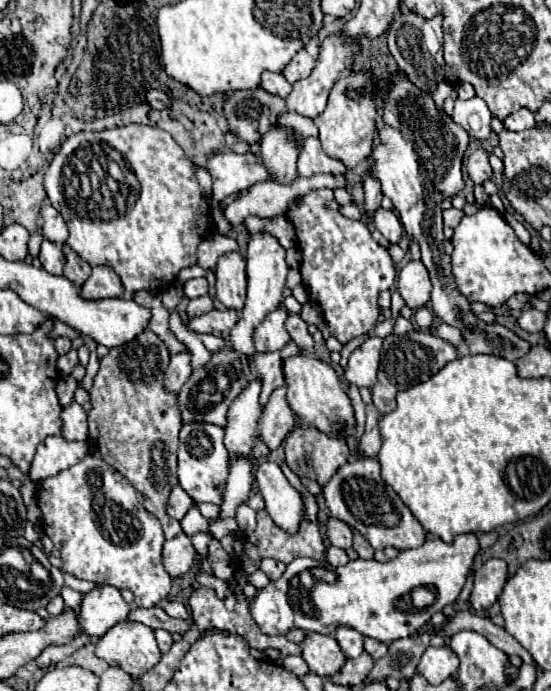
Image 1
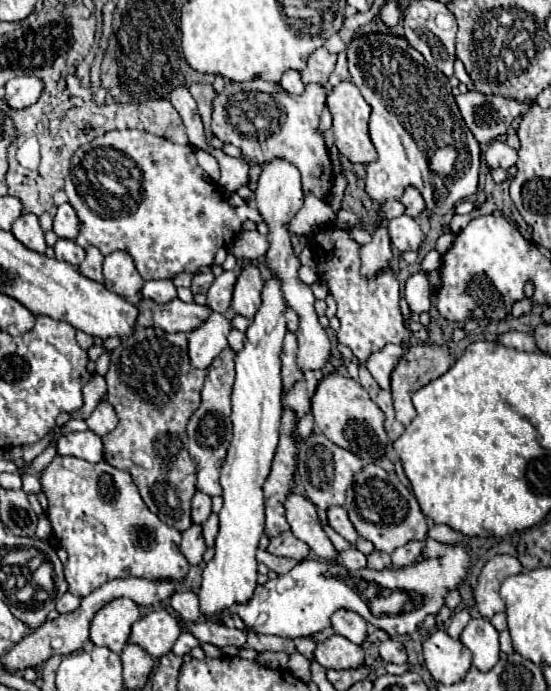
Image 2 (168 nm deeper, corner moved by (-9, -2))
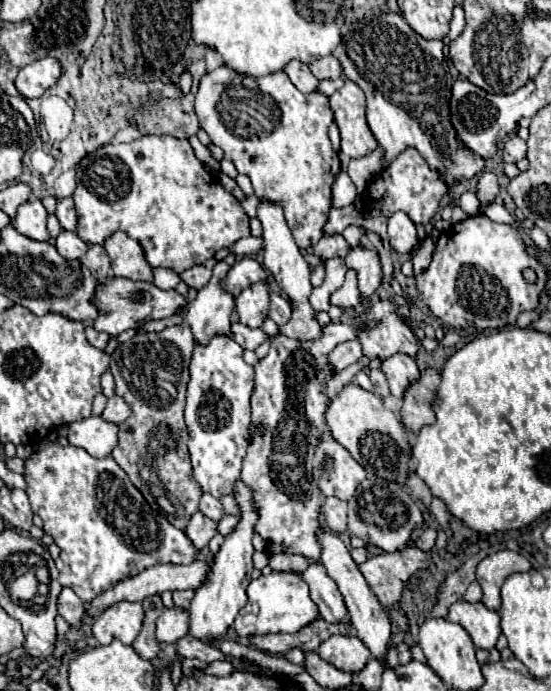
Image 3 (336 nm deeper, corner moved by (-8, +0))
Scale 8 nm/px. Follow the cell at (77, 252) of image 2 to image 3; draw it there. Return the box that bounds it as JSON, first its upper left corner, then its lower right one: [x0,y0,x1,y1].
[55,231,89,259]

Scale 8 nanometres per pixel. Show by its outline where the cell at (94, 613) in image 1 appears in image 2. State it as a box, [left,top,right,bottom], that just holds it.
[90,597,140,653]

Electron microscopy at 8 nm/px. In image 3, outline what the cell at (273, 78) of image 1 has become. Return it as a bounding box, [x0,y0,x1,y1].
[283,61,319,93]

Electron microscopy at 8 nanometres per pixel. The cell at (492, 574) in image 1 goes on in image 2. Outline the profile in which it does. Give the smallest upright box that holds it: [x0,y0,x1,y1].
[474,555,522,619]

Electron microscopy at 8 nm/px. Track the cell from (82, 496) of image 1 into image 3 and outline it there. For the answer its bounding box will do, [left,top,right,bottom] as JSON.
[25,441,199,603]

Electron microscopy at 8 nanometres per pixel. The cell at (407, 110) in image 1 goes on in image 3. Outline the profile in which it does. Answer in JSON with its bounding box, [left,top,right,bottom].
[337,13,484,185]

